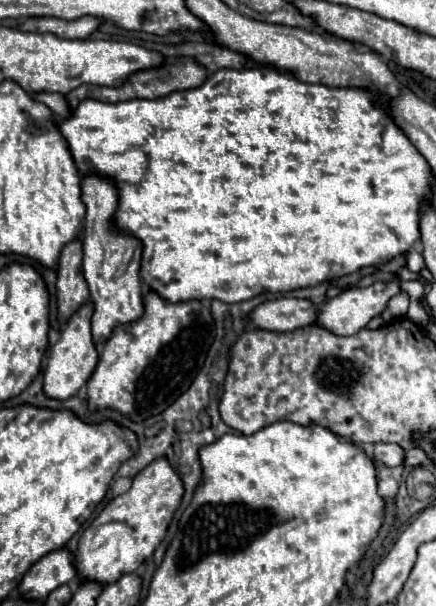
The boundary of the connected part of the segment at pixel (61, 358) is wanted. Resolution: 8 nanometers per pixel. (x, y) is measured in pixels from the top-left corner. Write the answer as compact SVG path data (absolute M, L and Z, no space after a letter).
M86 302L70 318L70 322L64 326L64 330L60 334L60 340L50 350L50 358L48 358L48 364L44 370L42 392L52 400L68 400L70 396L74 396L88 382L90 374L94 372L94 368L98 364L98 352L96 352L92 332L90 332L90 318L92 318L92 304Z

